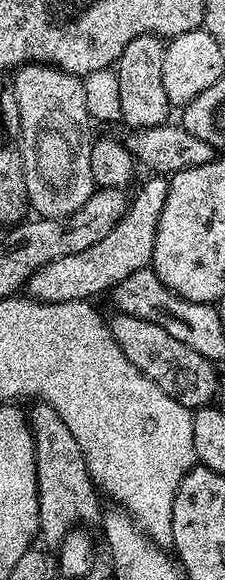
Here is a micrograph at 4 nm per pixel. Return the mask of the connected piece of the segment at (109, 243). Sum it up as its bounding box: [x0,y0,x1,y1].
[25,176,169,302]

